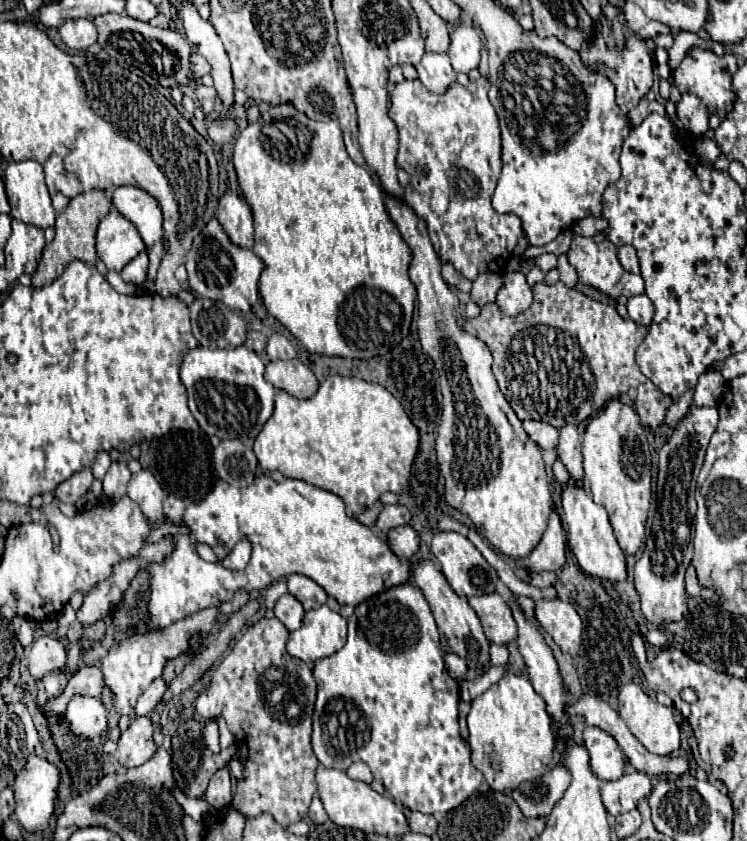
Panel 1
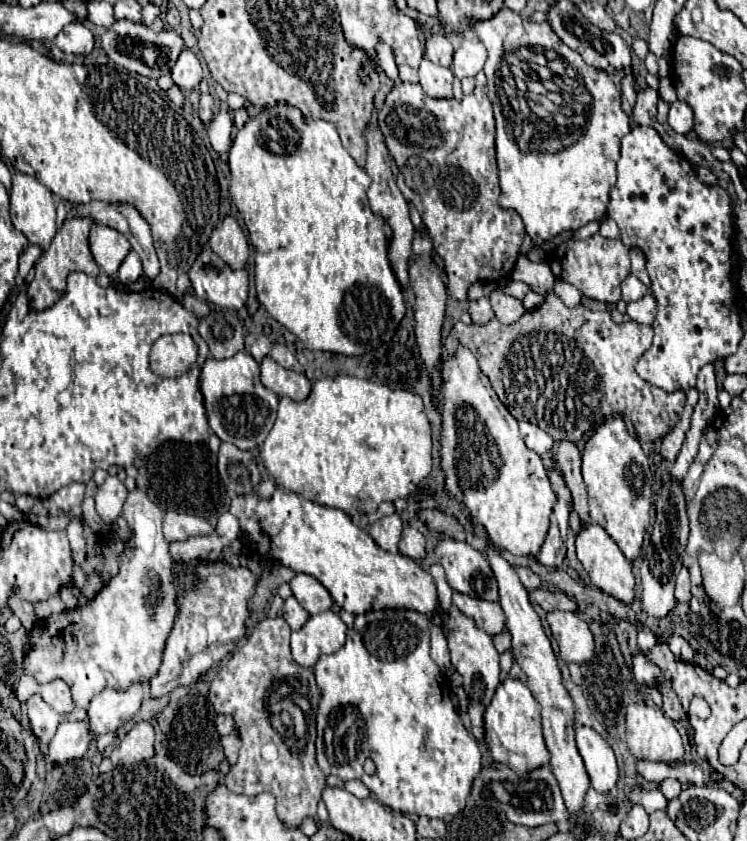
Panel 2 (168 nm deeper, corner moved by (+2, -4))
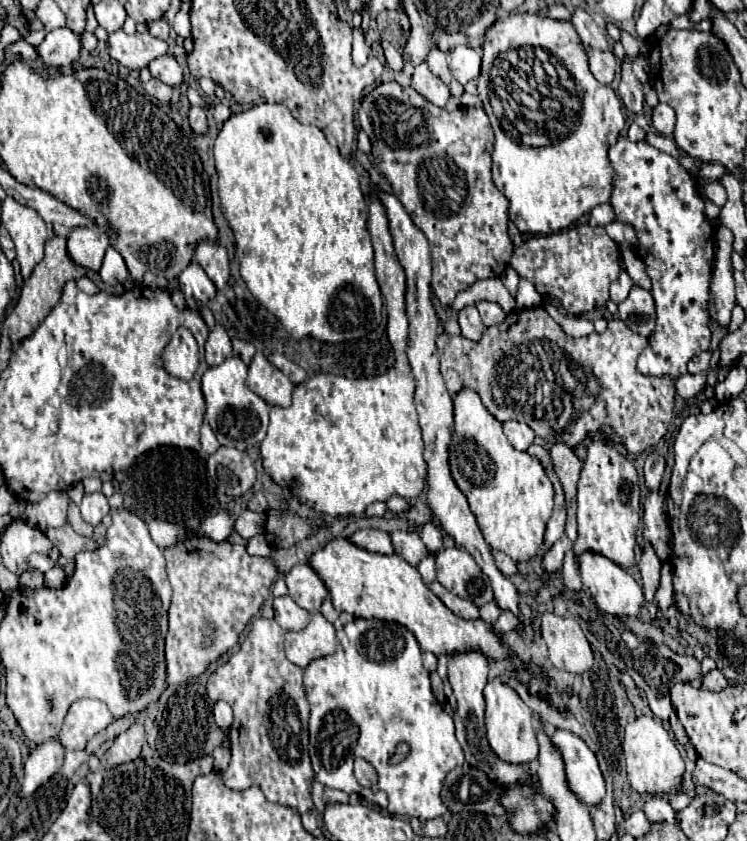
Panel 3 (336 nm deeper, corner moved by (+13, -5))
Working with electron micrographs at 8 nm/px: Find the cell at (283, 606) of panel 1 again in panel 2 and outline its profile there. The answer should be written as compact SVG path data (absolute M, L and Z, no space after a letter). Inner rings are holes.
M290 595L288 599L284 599L282 613L284 613L284 619L286 619L286 623L290 625L292 631L298 631L298 629L306 623L306 619L310 617L310 615L300 607L300 603L296 601L294 595Z

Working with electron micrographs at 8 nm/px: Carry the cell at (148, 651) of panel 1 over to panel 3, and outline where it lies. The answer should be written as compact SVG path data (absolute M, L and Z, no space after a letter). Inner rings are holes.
M81 698L69 706L57 740L67 750L85 750L87 740L93 738L103 728L107 728L111 722L113 716L103 702Z

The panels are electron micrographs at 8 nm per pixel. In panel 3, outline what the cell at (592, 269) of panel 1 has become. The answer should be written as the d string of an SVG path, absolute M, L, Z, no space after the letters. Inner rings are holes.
M579 224L547 236L531 236L513 250L509 266L529 280L545 300L559 300L571 316L587 314L605 306L609 300L609 284L621 272L619 244L613 242L603 226Z

